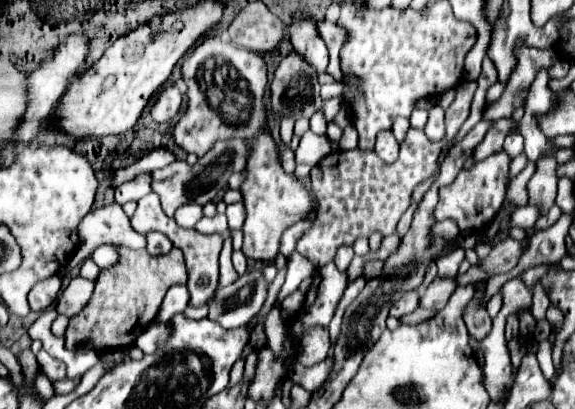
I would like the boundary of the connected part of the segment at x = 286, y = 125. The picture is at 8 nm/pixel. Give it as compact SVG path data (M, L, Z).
M283 117L283 121L281 121L281 139L285 141L285 145L291 143L293 125L295 125L295 119L293 117Z

